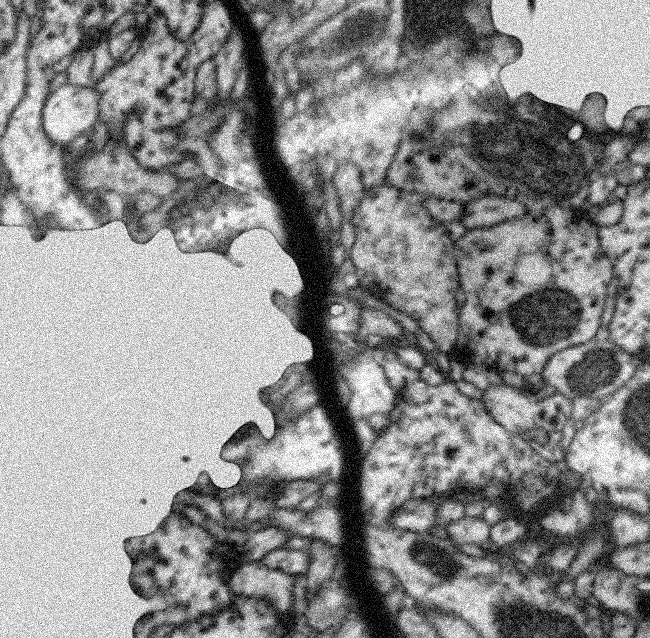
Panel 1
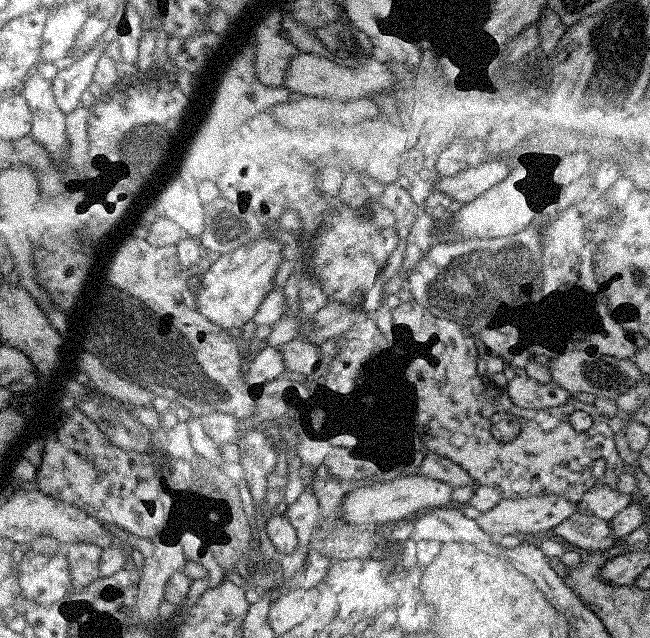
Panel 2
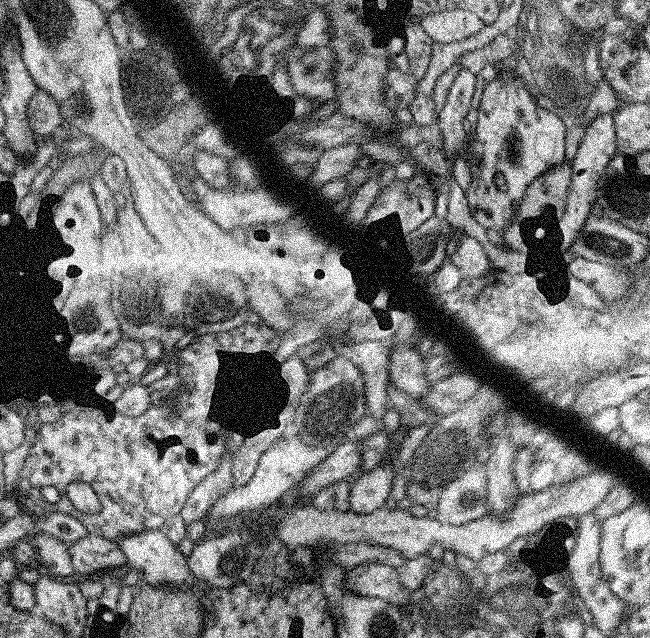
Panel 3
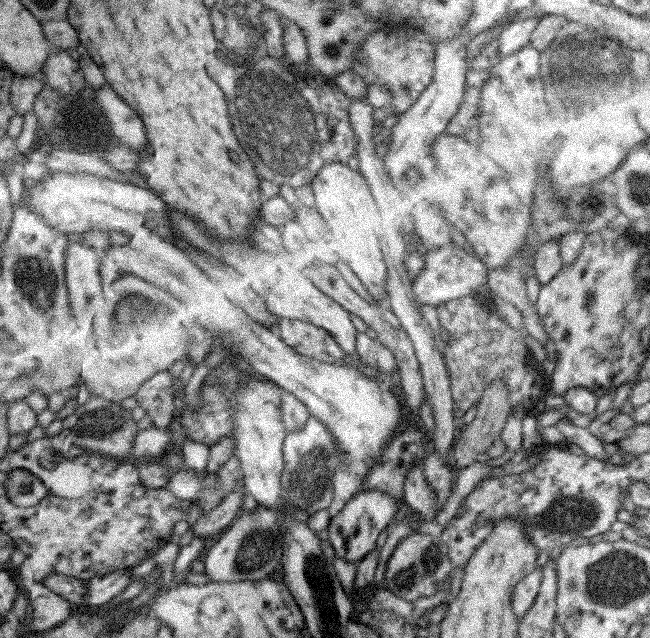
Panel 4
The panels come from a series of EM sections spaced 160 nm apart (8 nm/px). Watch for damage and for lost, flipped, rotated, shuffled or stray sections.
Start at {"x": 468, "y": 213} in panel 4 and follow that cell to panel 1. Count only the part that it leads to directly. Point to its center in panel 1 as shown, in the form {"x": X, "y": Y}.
{"x": 154, "y": 90}

